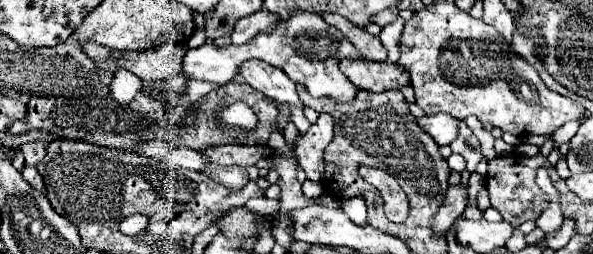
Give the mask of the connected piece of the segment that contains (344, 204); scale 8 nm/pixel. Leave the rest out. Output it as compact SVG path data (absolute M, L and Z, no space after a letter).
M351 197L351 199L341 199L341 209L347 213L347 217L355 225L367 225L367 207L363 197Z

